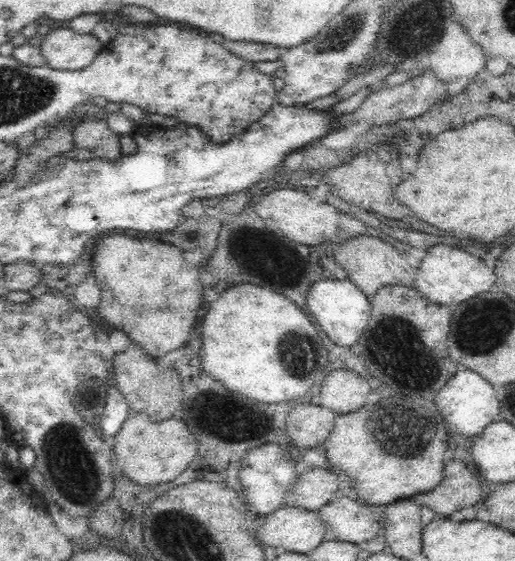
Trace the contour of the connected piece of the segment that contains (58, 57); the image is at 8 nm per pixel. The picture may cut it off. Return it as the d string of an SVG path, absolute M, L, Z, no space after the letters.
M69 27L45 30L35 42L52 70L73 71L87 67L104 44L92 34L77 34Z

